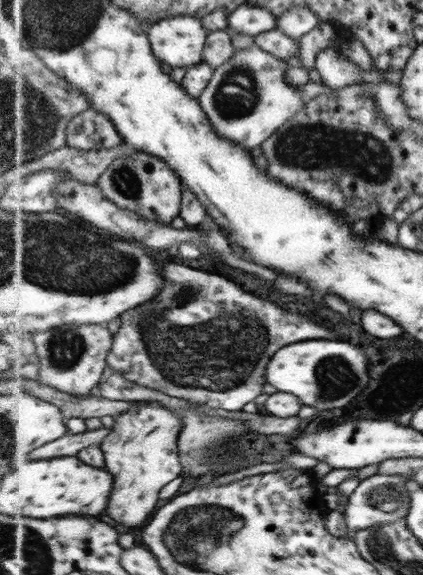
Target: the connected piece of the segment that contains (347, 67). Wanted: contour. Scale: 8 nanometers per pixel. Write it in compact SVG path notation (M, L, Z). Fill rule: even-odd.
M334 47L318 52L316 66L324 84L333 90L356 85L358 82L377 84L384 79L375 71L364 71L354 62L344 58Z

